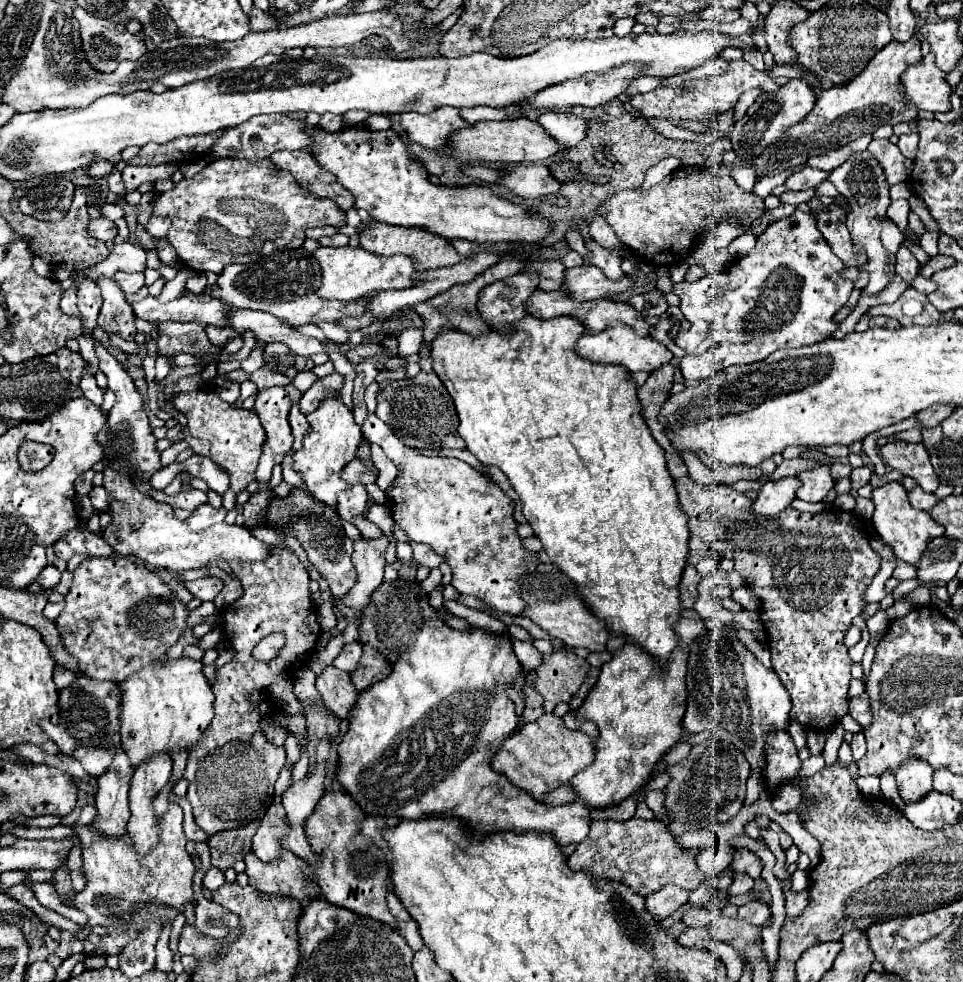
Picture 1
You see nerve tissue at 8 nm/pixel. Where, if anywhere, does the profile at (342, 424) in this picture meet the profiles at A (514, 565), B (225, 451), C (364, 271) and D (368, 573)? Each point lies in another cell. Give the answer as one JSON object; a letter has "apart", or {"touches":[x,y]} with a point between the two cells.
{"A":{"touches":[361,433]},"B":"apart","C":"apart","D":"apart"}

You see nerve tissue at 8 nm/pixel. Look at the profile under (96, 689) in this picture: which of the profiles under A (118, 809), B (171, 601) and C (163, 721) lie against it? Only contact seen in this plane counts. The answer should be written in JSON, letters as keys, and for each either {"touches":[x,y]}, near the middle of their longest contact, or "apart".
{"A":{"touches":[111,761]},"B":{"touches":[101,680]},"C":{"touches":[119,713]}}

